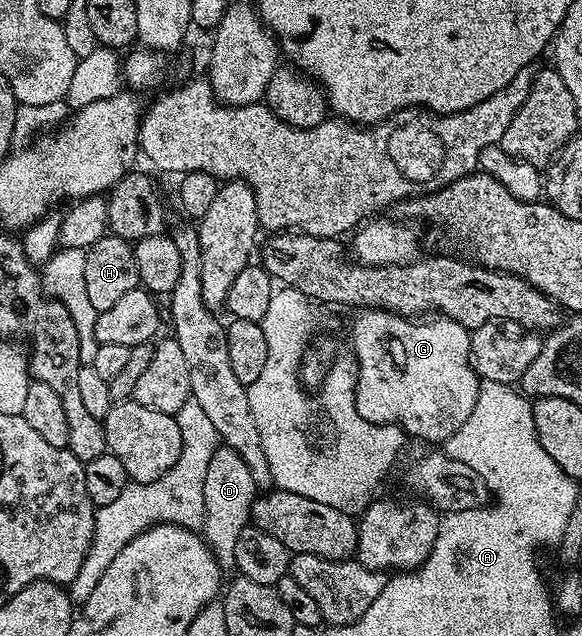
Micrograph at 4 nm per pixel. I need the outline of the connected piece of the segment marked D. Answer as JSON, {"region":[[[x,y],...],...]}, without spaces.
{"region":[[[228,446],[217,447],[204,478],[204,517],[200,531],[219,568],[234,567],[236,542],[239,541],[240,533],[244,528],[249,526],[251,507],[257,495],[258,488],[252,481],[252,475],[243,458]]]}

